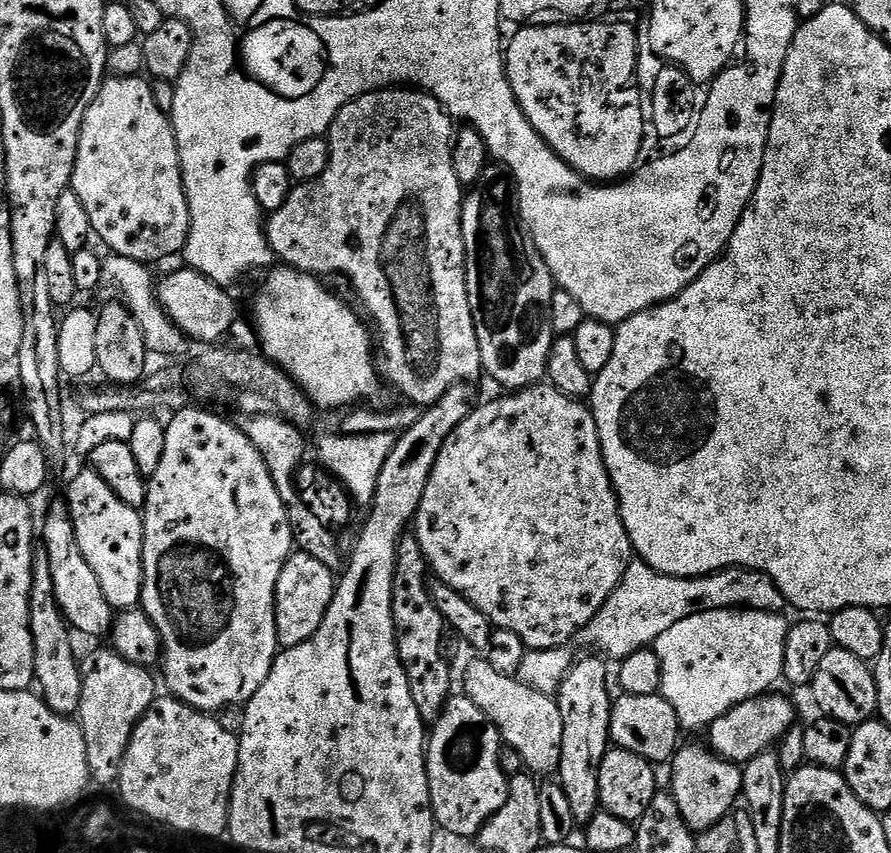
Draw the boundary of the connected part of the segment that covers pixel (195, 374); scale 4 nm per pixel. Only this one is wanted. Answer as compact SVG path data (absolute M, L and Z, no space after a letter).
M208 346L204 353L189 366L184 372L184 384L196 396L202 396L206 400L217 400L220 404L233 404L243 414L263 414L265 416L281 416L293 426L301 430L308 427L316 420L317 409L309 400L306 393L300 389L299 384L283 372L277 364L273 364L267 356L256 352L243 352L240 348L220 348L224 346Z

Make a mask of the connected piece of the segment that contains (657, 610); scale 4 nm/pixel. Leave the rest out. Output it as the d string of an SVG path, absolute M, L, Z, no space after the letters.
M636 558L626 574L622 574L622 582L610 594L602 610L598 610L596 617L584 627L582 640L596 644L597 653L613 656L613 661L619 662L638 650L655 645L657 638L666 634L674 622L723 608L783 613L786 601L769 576L752 568L725 568L723 572L714 572L710 576L681 578L663 576L646 561Z

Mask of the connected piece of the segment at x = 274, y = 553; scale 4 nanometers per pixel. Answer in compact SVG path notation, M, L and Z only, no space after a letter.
M185 406L175 413L172 421L167 421L166 450L162 450L162 462L158 462L158 470L147 477L148 496L144 499L142 515L144 517L144 586L140 595L139 607L154 622L160 635L162 649L162 684L169 688L171 695L199 712L220 714L223 708L247 706L250 698L258 694L258 686L266 682L272 669L272 663L278 655L276 638L276 587L282 574L284 564L294 551L292 531L286 514L286 506L282 498L278 498L278 490L270 478L270 470L266 466L260 451L246 438L243 427L231 424L212 412L203 412L200 408Z

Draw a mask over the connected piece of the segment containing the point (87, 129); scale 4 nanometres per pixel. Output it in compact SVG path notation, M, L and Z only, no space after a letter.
M112 76L101 84L82 122L76 169L72 172L70 188L78 194L82 206L86 206L95 239L100 239L109 248L109 253L156 266L159 260L179 257L187 246L190 206L182 182L178 142L172 121L169 113L160 109L151 86L147 79L140 76Z

